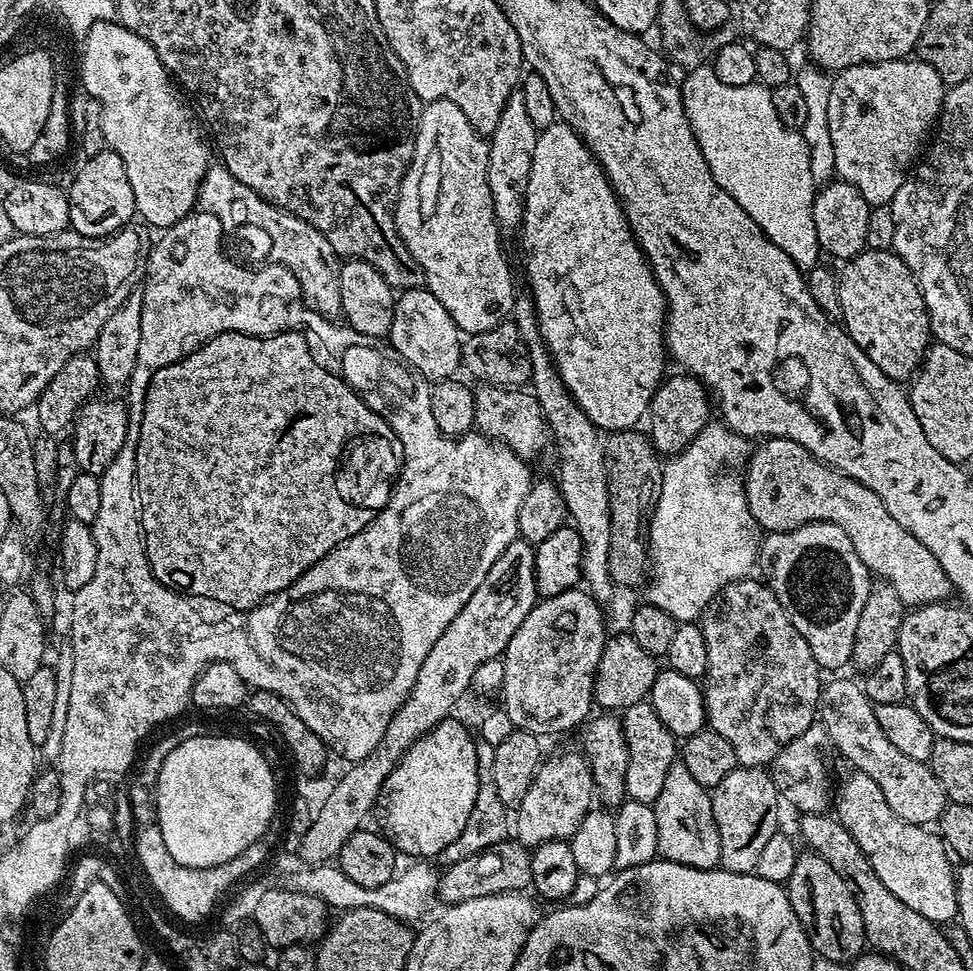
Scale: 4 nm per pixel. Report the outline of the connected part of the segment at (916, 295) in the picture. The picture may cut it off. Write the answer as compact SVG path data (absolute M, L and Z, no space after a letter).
M868 248L858 253L841 268L844 269L839 269L838 279L840 316L844 331L868 355L870 362L874 362L874 366L882 370L882 374L897 382L911 381L924 360L924 353L930 347L928 311L924 309L924 299L911 270L895 252L883 252L877 248Z

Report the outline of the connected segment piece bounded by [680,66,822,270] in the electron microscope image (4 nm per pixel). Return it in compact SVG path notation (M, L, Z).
M701 66L689 71L684 76L684 84L680 88L680 97L684 100L686 118L692 127L694 138L702 150L702 158L706 158L706 166L710 166L710 174L714 174L714 182L758 222L762 234L783 250L802 270L809 270L818 264L822 249L818 242L818 230L814 230L814 214L812 203L816 197L818 186L810 174L810 154L803 135L797 129L787 128L774 111L772 93L759 82L746 86L726 86L718 74L710 66Z

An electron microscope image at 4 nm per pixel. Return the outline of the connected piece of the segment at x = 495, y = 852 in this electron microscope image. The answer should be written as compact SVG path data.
M505 838L488 851L449 863L443 869L438 889L439 899L445 905L470 902L470 898L486 898L490 894L524 892L532 883L532 853L515 838Z

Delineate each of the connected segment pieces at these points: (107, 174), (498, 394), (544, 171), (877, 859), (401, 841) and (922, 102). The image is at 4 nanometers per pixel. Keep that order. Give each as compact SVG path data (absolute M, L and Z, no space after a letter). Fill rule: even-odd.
M105 150L87 157L85 164L76 172L72 185L67 185L68 205L70 206L70 218L68 223L71 231L83 236L111 236L113 232L119 232L129 223L131 216L137 215L134 202L134 190L130 190L130 178L126 178L126 166L122 166L122 158L111 150Z
M481 383L473 391L475 427L477 431L499 443L507 445L519 456L527 460L548 446L550 433L541 414L536 397L530 392L500 388L494 384ZM525 392L525 393L524 393Z
M563 122L551 124L550 127L543 129L537 135L536 145L534 146L534 166L530 166L530 186L526 190L526 202L524 203L524 222L518 233L518 241L524 247L524 268L528 271L528 284L530 295L536 306L536 317L540 323L540 337L544 339L544 345L548 347L548 353L552 355L552 363L556 365L556 373L562 378L562 382L568 388L568 393L573 396L578 402L580 409L586 414L586 418L590 418L592 425L598 430L603 430L605 433L611 434L613 432L623 432L625 430L632 430L637 427L636 424L640 419L642 421L649 415L649 408L653 394L656 388L659 387L661 381L665 379L666 371L664 372L664 360L666 361L666 341L664 339L664 330L666 327L666 305L664 302L664 295L656 281L656 275L653 274L652 268L648 264L648 259L644 256L644 251L638 246L638 242L632 237L632 227L628 224L628 219L624 216L624 211L620 205L620 200L616 196L616 192L610 186L607 174L602 170L602 166L592 157L592 151L584 145L583 140L580 139L580 133L574 131L571 126Z
M855 770L849 773L840 789L837 787L834 792L836 819L850 830L862 854L866 854L870 866L874 866L874 874L882 878L882 886L886 886L894 898L902 898L910 910L918 910L918 914L930 918L930 922L951 925L957 919L957 869L944 841L935 831L898 818L898 814L890 810L886 798L882 798L882 790L878 790L874 778Z
M457 718L438 722L426 735L418 738L406 750L406 754L396 763L394 770L386 778L380 791L379 811L384 811L384 828L392 847L397 853L404 852L408 858L439 857L466 828L474 800L478 795L482 771L479 768L478 740L468 733L468 728Z
M919 58L859 64L835 73L826 118L830 118L836 176L850 182L870 206L891 205L940 119L945 91L938 70Z

